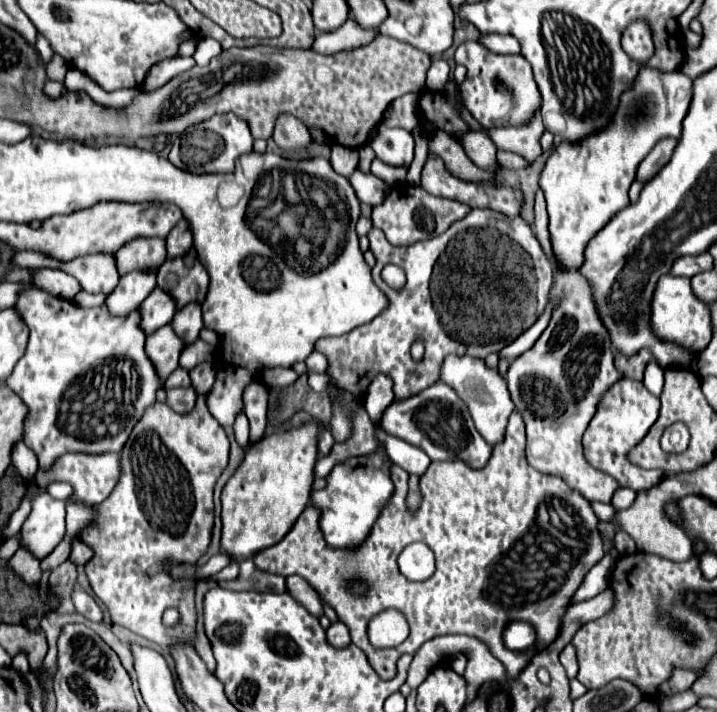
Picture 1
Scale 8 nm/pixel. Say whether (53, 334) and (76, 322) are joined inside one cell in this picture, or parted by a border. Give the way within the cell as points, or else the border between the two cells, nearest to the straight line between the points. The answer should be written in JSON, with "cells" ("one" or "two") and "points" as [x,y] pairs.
{"cells":"one","points":[[54,332],[66,320]]}

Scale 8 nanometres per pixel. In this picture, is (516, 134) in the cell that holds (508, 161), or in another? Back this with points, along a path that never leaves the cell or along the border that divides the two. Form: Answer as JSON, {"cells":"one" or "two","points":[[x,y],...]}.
{"cells":"two","points":[[498,150],[518,152],[519,155],[523,155],[523,157],[527,158],[528,164]]}

